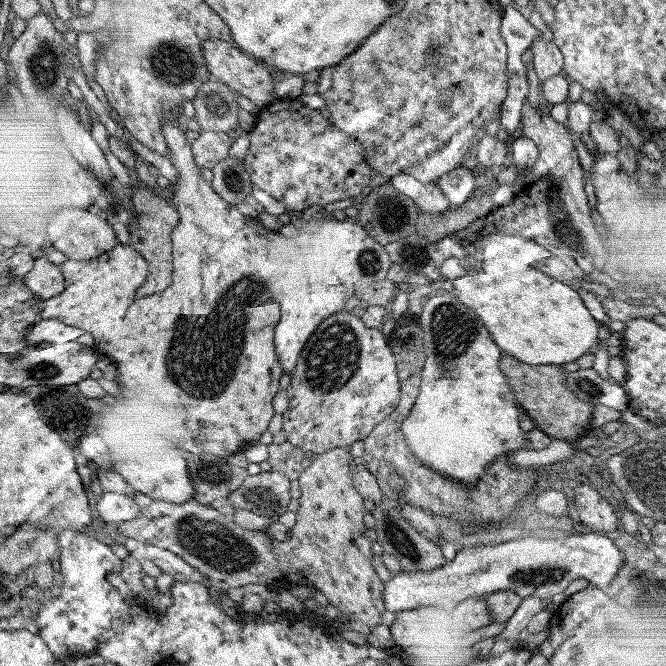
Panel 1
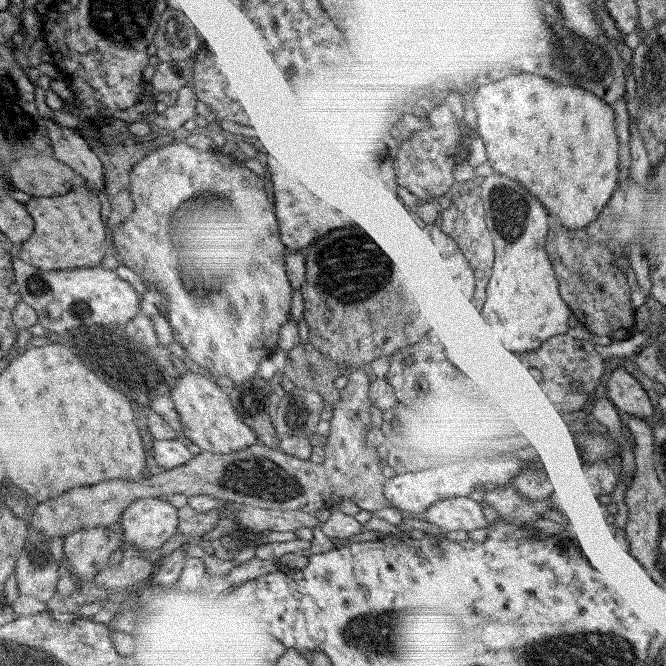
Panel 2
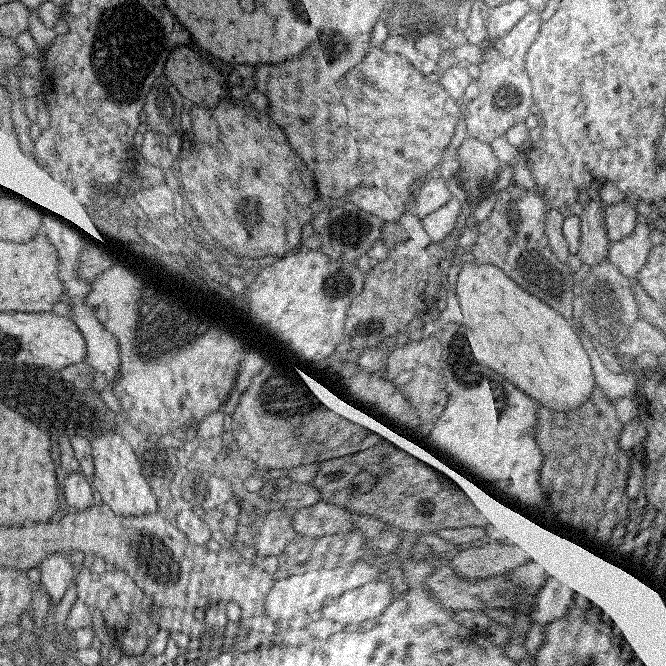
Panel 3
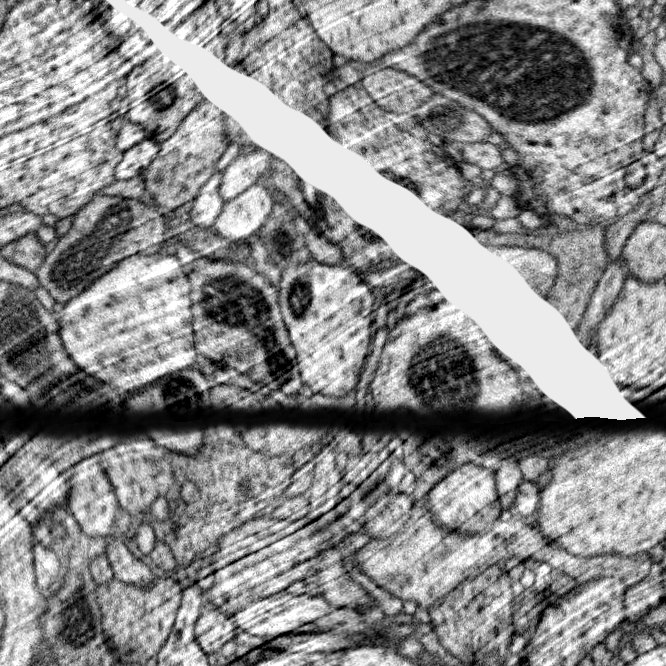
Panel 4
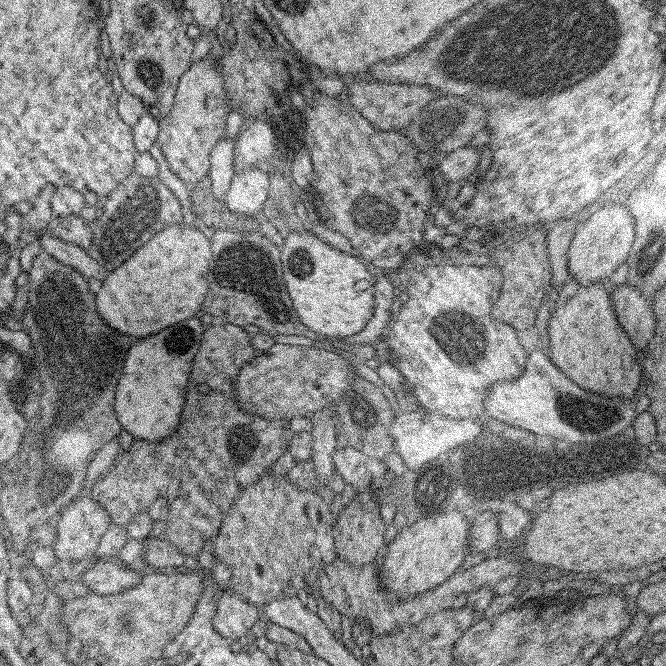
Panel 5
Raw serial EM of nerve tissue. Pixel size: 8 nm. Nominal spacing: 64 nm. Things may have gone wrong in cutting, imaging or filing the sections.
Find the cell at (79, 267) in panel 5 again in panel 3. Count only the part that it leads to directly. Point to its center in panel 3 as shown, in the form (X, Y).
(626, 257)

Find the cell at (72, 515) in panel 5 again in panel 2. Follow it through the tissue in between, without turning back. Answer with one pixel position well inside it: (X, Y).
(625, 393)

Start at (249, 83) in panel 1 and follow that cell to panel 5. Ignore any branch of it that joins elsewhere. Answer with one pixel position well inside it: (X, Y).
(384, 107)

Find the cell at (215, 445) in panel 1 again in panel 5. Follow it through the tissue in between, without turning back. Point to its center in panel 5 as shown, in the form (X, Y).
(450, 343)

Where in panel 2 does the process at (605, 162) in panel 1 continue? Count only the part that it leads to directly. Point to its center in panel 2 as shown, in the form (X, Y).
(620, 5)

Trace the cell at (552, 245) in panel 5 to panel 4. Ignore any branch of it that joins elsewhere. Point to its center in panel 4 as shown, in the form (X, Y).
(616, 235)

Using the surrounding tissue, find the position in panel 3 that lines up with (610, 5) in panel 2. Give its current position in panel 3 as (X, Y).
(558, 225)

